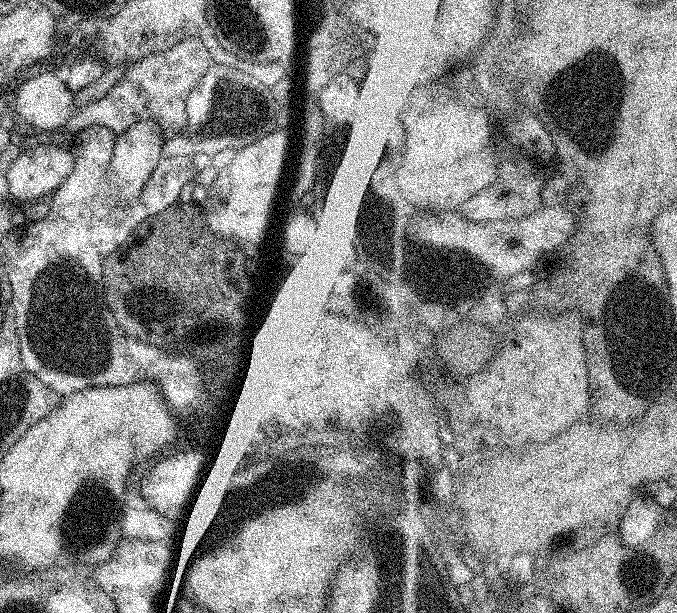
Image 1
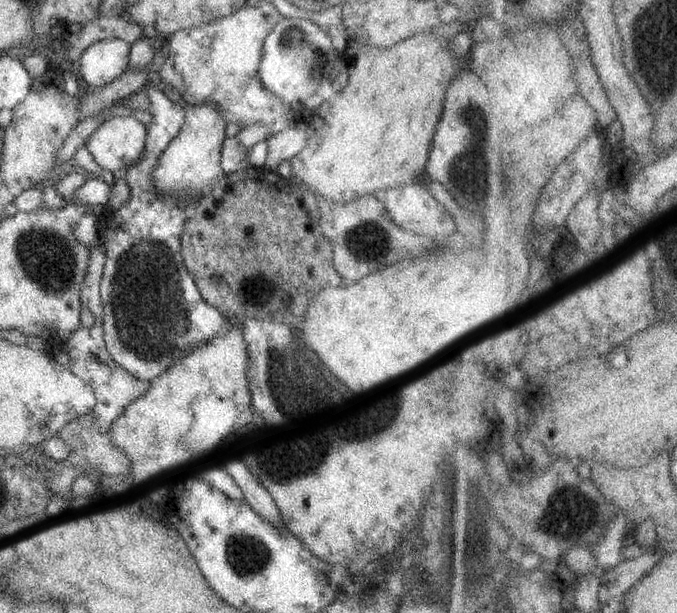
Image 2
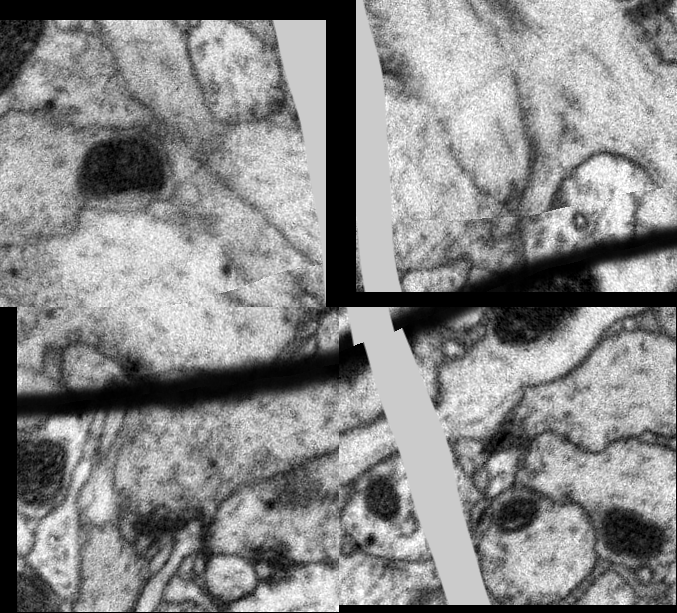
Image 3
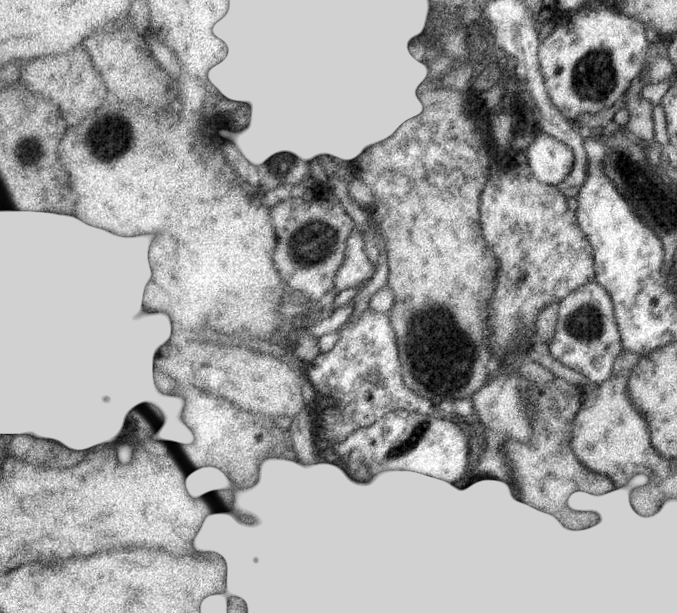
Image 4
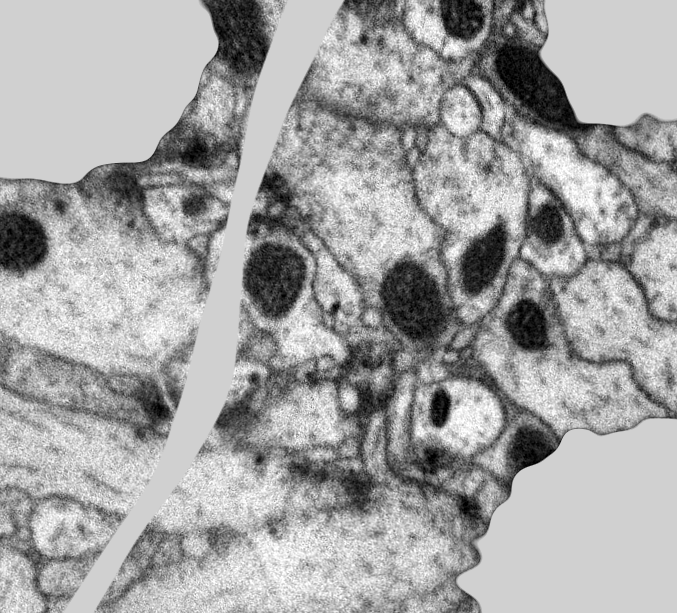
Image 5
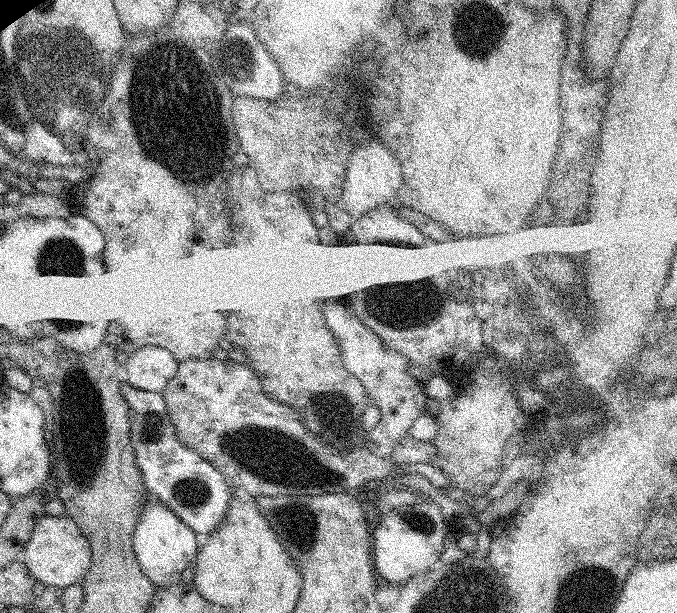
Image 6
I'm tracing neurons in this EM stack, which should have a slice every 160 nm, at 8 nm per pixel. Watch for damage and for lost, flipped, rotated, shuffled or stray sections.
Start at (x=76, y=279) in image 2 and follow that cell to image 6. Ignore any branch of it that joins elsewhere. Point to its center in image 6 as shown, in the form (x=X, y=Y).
(x=57, y=557)

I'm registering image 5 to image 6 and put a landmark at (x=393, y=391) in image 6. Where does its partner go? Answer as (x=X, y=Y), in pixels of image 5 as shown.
(x=349, y=327)

